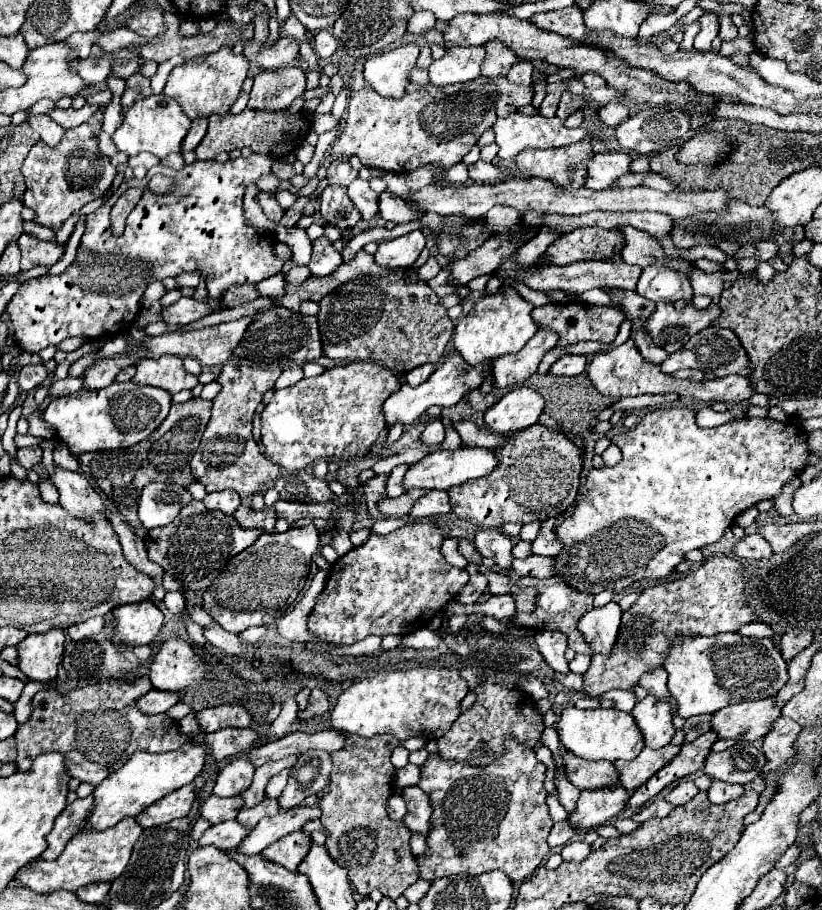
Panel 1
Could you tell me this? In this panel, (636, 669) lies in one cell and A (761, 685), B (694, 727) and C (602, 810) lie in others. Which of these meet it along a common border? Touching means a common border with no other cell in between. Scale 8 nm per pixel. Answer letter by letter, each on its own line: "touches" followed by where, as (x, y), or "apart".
A: touches (693, 636)
B: apart
C: apart

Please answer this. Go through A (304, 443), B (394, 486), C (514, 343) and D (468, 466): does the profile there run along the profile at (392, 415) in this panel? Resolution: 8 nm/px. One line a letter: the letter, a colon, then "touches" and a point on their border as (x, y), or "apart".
A: touches (383, 404)
B: apart
C: touches (467, 362)
D: apart

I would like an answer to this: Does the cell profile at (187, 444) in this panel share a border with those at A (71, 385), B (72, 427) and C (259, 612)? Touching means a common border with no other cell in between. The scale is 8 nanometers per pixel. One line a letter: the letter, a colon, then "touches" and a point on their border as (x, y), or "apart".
A: apart
B: touches (134, 443)
C: apart

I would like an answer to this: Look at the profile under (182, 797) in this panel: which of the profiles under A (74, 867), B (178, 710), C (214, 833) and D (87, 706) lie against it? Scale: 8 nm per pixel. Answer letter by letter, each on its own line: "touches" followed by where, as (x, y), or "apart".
A: touches (139, 823)
B: apart
C: apart
D: apart

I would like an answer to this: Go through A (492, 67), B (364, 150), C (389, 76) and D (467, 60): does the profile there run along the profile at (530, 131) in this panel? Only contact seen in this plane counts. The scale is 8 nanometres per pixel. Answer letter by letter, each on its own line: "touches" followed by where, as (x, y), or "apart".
A: apart
B: touches (503, 117)
C: apart
D: apart

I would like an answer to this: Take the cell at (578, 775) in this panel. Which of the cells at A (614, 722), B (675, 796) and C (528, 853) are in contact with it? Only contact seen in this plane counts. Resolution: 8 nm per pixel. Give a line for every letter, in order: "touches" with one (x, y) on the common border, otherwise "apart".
A: touches (588, 759)
B: apart
C: apart

